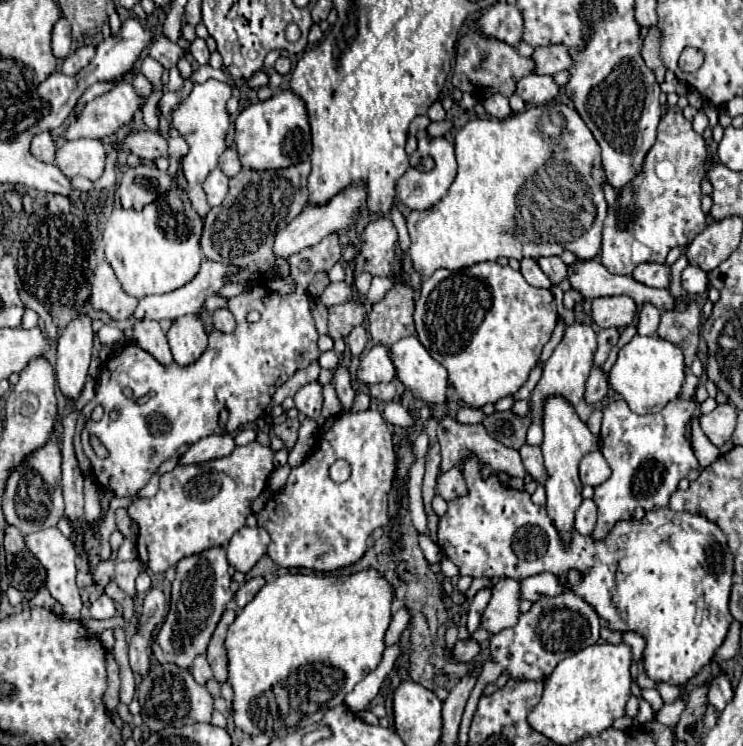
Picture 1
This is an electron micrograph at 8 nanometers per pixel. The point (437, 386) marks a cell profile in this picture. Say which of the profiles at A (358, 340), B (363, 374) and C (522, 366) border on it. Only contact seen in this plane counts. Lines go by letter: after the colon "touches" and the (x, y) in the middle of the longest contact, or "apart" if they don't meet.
A: apart
B: touches (392, 361)
C: touches (434, 358)

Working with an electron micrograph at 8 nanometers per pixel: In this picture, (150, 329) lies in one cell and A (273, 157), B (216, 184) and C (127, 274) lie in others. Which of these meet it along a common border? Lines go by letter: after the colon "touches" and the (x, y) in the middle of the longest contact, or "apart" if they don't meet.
A: apart
B: apart
C: apart

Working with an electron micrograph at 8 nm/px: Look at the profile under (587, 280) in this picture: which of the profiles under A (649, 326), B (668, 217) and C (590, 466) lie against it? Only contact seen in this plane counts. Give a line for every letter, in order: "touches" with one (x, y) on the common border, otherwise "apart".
A: touches (653, 305)
B: touches (609, 271)
C: apart

